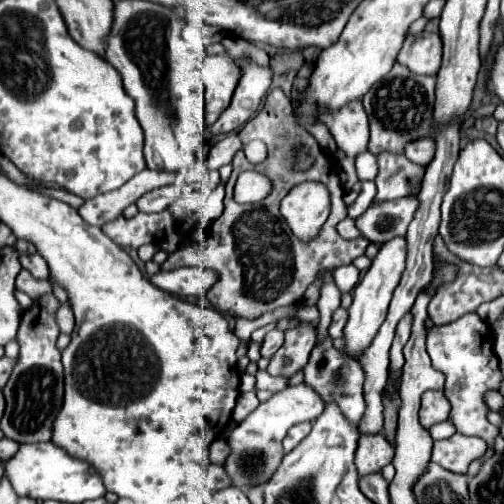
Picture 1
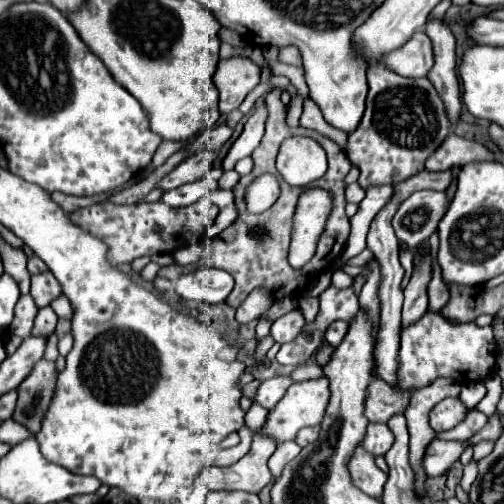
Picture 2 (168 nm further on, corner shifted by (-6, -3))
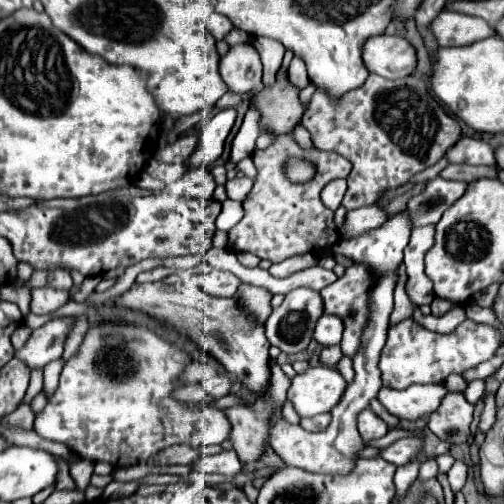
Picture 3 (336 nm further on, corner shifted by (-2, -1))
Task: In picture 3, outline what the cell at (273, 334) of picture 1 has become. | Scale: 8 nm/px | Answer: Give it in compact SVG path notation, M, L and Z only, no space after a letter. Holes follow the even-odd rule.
M306 287L294 289L284 297L280 307L272 309L270 317L266 319L266 323L264 323L266 337L272 345L276 345L284 353L300 353L312 341L316 321L322 317L322 313L324 313L324 305L322 305L322 297L318 291L312 291Z

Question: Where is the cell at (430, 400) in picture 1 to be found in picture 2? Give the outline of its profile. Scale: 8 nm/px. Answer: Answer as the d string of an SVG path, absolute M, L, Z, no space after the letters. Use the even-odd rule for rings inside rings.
M444 399L430 411L430 425L434 431L448 431L466 417L466 407L460 399Z

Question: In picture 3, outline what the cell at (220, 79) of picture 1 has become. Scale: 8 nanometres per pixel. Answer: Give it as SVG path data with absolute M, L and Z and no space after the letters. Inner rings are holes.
M238 43L220 59L220 75L230 91L246 95L262 85L262 63L250 43Z

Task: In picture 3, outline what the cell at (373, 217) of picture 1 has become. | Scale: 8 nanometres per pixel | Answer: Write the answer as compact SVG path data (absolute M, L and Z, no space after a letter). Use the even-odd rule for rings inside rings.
M436 177L428 183L426 191L420 193L418 197L410 199L408 203L408 211L410 211L410 219L414 223L414 227L420 225L430 225L430 223L438 223L442 213L452 207L458 197L464 195L468 183L466 181L450 181L450 179L442 179Z

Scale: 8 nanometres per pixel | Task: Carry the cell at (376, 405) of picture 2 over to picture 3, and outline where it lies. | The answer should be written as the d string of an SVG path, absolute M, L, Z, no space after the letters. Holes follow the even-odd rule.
M444 383L436 385L410 385L404 391L382 387L378 393L378 401L396 417L416 421L424 415L434 413L434 409L448 395Z

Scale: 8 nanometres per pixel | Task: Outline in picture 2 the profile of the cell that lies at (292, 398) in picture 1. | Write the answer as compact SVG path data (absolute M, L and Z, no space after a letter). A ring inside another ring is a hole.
M320 377L320 379L312 379L312 381L300 381L300 383L292 383L286 391L286 395L278 401L278 405L268 413L264 425L260 427L260 431L264 431L264 435L272 435L276 439L276 445L292 441L296 437L296 433L302 427L310 427L310 425L318 425L322 421L324 409L328 405L328 397L330 397L330 389L328 389L328 379Z

